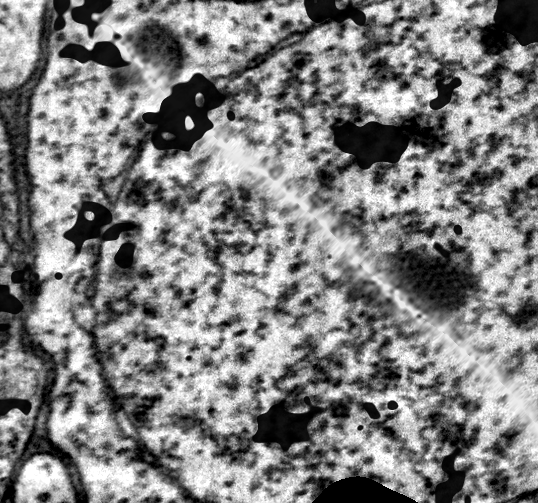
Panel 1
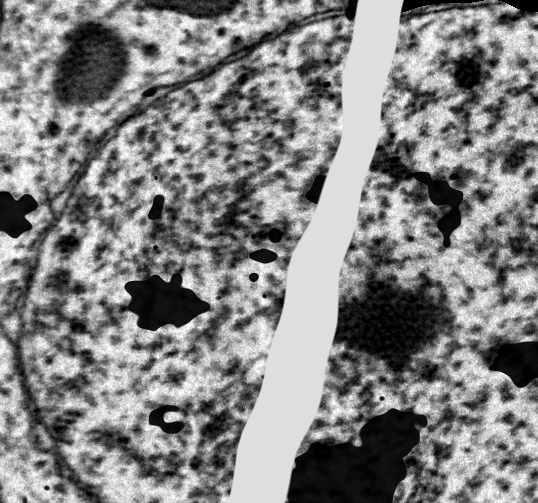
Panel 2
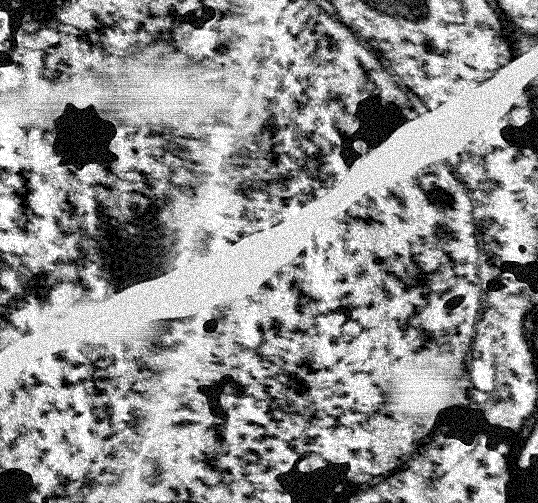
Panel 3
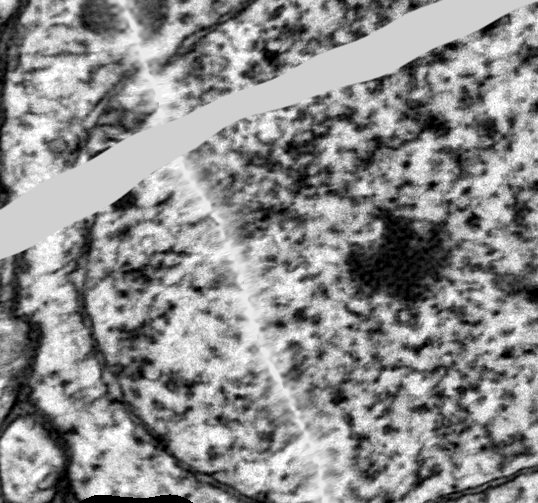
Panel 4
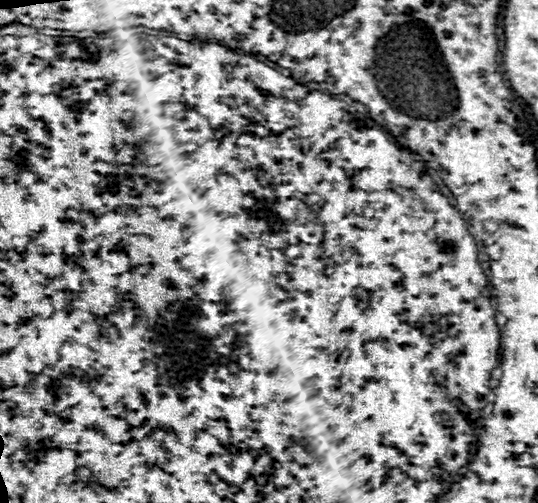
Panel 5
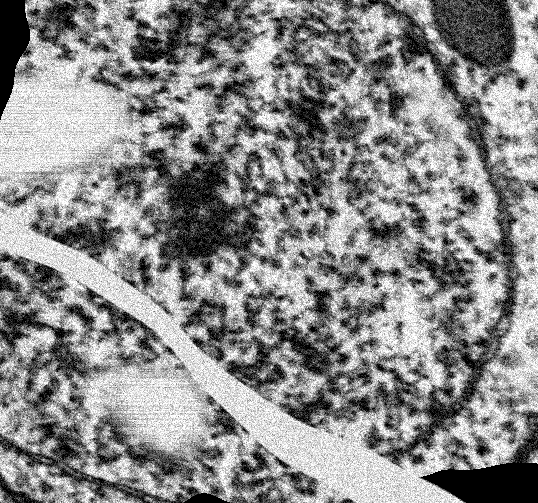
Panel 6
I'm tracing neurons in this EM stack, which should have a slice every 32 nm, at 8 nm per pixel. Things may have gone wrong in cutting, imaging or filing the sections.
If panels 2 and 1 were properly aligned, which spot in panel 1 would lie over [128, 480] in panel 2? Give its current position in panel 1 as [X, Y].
[205, 461]

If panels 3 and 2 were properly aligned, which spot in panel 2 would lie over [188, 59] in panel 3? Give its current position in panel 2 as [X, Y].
[292, 111]

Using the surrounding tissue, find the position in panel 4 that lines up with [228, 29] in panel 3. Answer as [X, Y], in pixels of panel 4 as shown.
[291, 17]

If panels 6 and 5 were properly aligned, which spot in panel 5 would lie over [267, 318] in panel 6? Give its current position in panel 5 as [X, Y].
[273, 424]

